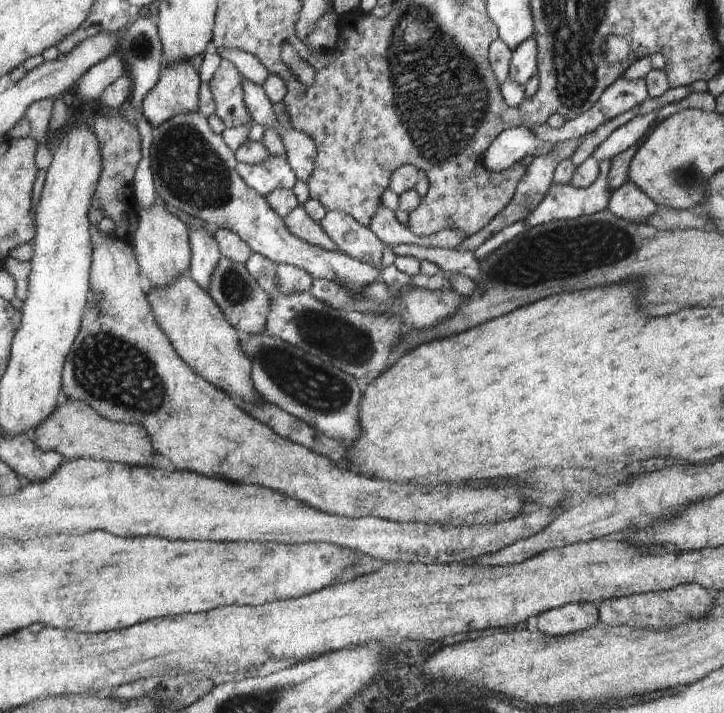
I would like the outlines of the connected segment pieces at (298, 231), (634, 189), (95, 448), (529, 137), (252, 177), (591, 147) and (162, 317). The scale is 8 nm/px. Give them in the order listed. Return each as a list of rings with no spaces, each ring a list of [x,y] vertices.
[[[296,207],[296,210],[290,216],[283,218],[283,221],[290,234],[293,234],[296,238],[309,242],[312,246],[318,246],[322,250],[328,250],[328,252],[340,252],[334,241],[330,240],[328,234],[322,230],[321,224],[314,222],[306,214],[304,207]]]
[[[626,181],[615,190],[608,202],[608,212],[630,224],[645,224],[660,207],[652,202],[634,182]]]
[[[66,400],[64,406],[56,406],[56,410],[34,428],[31,437],[40,450],[57,452],[66,460],[85,458],[150,467],[150,456],[155,452],[144,426],[108,420],[80,400]]]
[[[514,127],[496,136],[496,140],[484,152],[482,164],[492,172],[502,172],[516,164],[520,152],[544,156],[552,152],[555,145],[538,140],[533,131],[527,128]]]
[[[268,156],[264,164],[258,166],[247,163],[239,163],[236,172],[240,178],[255,190],[258,194],[266,197],[266,194],[274,192],[276,189],[294,188],[297,178],[290,166],[286,156]]]
[[[640,106],[630,108],[630,110],[627,110],[624,112],[624,114],[620,114],[620,116],[612,118],[612,120],[608,120],[608,122],[600,124],[600,126],[598,126],[594,132],[585,135],[583,142],[576,148],[570,158],[572,162],[574,162],[575,166],[580,166],[580,164],[582,164],[587,158],[593,156],[593,152],[596,150],[596,148],[598,148],[599,144],[606,140],[606,138],[614,130],[626,124],[628,121],[638,115],[638,108],[640,108]]]
[[[180,274],[170,286],[151,288],[148,302],[158,326],[164,330],[178,356],[198,376],[227,395],[242,398],[250,404],[266,404],[266,400],[254,390],[250,358],[240,350],[241,333],[228,322],[208,292],[202,290],[189,274]]]

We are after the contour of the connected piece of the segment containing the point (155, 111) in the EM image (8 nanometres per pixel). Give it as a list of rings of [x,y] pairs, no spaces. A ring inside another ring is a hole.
[[[178,60],[174,66],[162,68],[156,86],[142,100],[142,114],[144,114],[144,118],[152,124],[152,128],[158,128],[164,122],[168,122],[172,116],[198,113],[200,84],[202,82],[199,74],[194,70],[190,60]]]

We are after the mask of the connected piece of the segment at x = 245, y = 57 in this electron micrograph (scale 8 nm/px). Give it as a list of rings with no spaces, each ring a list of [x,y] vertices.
[[[212,43],[208,44],[205,52],[216,52],[222,59],[232,61],[243,78],[258,84],[258,86],[262,86],[268,78],[268,69],[249,52],[237,48],[226,48],[226,50],[224,48],[214,48]]]

